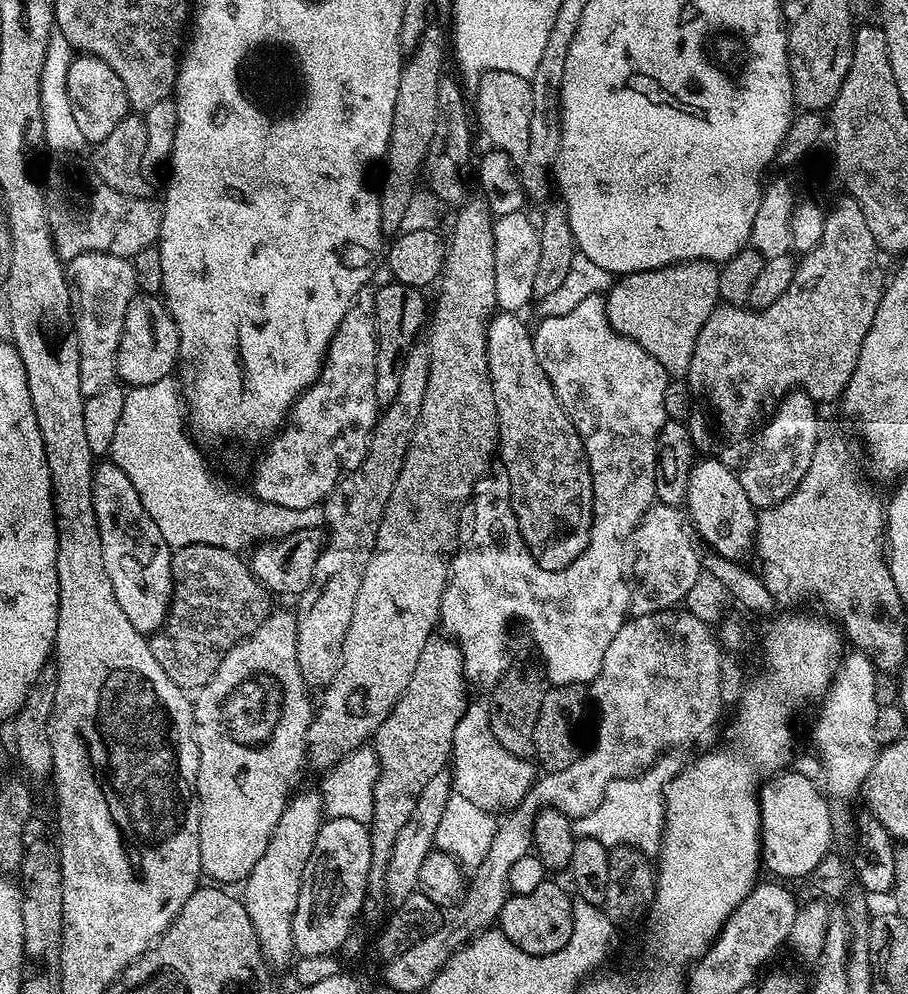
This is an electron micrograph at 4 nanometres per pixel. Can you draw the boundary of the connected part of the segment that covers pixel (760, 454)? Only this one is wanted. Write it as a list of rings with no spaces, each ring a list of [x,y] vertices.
[[[799,390],[790,392],[787,396],[779,397],[777,404],[780,405],[776,413],[763,421],[764,429],[762,424],[755,437],[754,447],[738,472],[742,490],[746,490],[746,498],[750,498],[752,507],[757,510],[778,506],[778,502],[794,494],[798,482],[802,482],[802,478],[806,478],[806,470],[810,470],[814,446],[822,435],[820,416],[816,413],[817,401],[806,393]]]

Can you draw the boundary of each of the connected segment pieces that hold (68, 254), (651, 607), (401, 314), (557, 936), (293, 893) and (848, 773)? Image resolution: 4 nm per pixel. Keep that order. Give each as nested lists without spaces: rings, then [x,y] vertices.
[[[91,171],[88,172],[72,172],[69,176],[52,176],[49,178],[48,184],[46,180],[48,225],[56,252],[61,260],[67,262],[78,258],[78,254],[87,252],[105,252],[131,258],[138,254],[138,250],[153,247],[160,238],[162,218],[164,217],[163,207],[157,201],[155,204],[155,199],[152,198],[139,200],[133,196],[122,194],[118,190],[106,186],[106,182],[102,182],[99,176]]]
[[[653,503],[633,532],[630,544],[633,549],[636,547],[636,584],[634,580],[630,588],[631,615],[653,616],[684,602],[702,571],[702,552],[696,549],[698,540],[687,511],[683,507]]]
[[[387,282],[375,289],[374,322],[376,323],[376,377],[374,378],[374,394],[377,405],[386,409],[394,402],[398,394],[398,382],[402,382],[404,359],[413,351],[416,335],[426,328],[426,317],[429,305],[424,305],[425,293],[419,288],[411,288],[405,284]]]
[[[552,882],[537,886],[530,894],[509,895],[498,917],[499,931],[504,932],[518,950],[526,950],[526,954],[554,954],[570,942],[574,930],[574,900],[569,896]]]
[[[319,791],[300,792],[297,796],[295,793],[278,818],[278,824],[270,834],[270,842],[266,842],[262,858],[254,862],[254,870],[250,870],[248,879],[243,881],[242,899],[246,914],[250,914],[250,922],[254,922],[264,959],[273,969],[286,967],[294,957],[296,943],[292,915],[296,913],[298,906],[306,862],[310,862],[314,842],[318,842],[318,830],[325,819]]]
[[[859,650],[849,651],[841,659],[832,676],[832,685],[819,705],[820,717],[812,728],[812,736],[816,739],[815,751],[824,767],[822,784],[829,797],[837,796],[840,800],[859,797],[876,761],[875,719],[881,708],[874,694],[876,674],[876,665],[870,656]]]

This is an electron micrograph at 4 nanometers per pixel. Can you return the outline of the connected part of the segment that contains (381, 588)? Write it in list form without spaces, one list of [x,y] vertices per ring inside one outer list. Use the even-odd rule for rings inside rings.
[[[479,194],[469,195],[457,212],[460,213],[452,224],[452,240],[450,236],[444,254],[444,271],[438,281],[440,293],[436,296],[436,308],[434,304],[430,312],[426,347],[430,378],[426,378],[422,414],[416,423],[414,438],[406,450],[398,482],[394,482],[394,490],[386,502],[374,554],[366,566],[366,574],[362,574],[362,590],[358,590],[358,599],[354,602],[354,618],[350,618],[350,630],[346,630],[342,672],[345,677],[356,676],[356,680],[348,680],[345,684],[333,682],[323,689],[324,701],[321,704],[319,701],[312,724],[308,727],[306,756],[310,764],[321,770],[335,767],[351,752],[365,747],[391,714],[400,695],[410,686],[414,666],[418,666],[418,658],[426,642],[433,639],[435,632],[432,631],[438,628],[442,594],[448,585],[450,565],[461,539],[460,511],[471,498],[476,483],[487,474],[492,456],[494,460],[498,452],[498,410],[494,406],[494,390],[486,358],[488,323],[498,308],[494,217],[488,210],[488,203]]]

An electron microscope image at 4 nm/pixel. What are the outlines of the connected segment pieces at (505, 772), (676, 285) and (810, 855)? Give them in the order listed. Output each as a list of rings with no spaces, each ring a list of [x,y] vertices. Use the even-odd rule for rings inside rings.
[[[475,702],[465,707],[458,726],[454,726],[450,771],[458,795],[470,798],[474,806],[485,810],[508,810],[520,804],[538,776],[532,760],[523,760],[510,754],[510,750],[504,750],[496,741],[490,730],[487,707],[483,703]]]
[[[686,260],[683,264],[669,264],[666,268],[621,275],[607,290],[604,301],[610,326],[618,335],[638,342],[638,346],[642,346],[646,354],[658,358],[669,377],[687,377],[690,358],[694,358],[694,342],[698,342],[698,334],[706,318],[710,318],[710,314],[718,307],[719,277],[719,267],[710,260]]]
[[[785,770],[771,777],[761,785],[758,793],[760,798],[761,822],[761,861],[776,876],[777,879],[809,877],[825,854],[831,851],[832,844],[832,814],[827,804],[827,795],[821,787],[806,776],[795,770]]]

